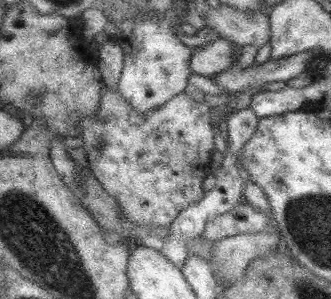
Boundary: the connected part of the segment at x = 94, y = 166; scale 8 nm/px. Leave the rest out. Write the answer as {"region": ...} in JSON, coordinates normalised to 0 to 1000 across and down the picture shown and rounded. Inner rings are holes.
{"region":[[[317,281],[308,284],[308,298],[302,298],[302,338],[293,341],[287,385],[278,395],[251,395],[248,408],[239,408],[239,441],[230,458],[242,455],[248,462],[248,485],[242,492],[257,505],[266,542],[263,565],[269,565],[272,579],[302,609],[302,619],[320,635],[320,645],[356,676],[363,722],[381,736],[381,746],[396,746],[396,753],[411,756],[447,749],[459,756],[508,756],[550,696],[562,696],[580,682],[580,676],[598,672],[598,662],[610,662],[610,649],[622,642],[610,635],[610,605],[628,579],[637,512],[650,505],[647,478],[640,478],[644,445],[631,408],[628,365],[631,355],[625,341],[592,344],[592,338],[580,338],[559,308],[550,308],[526,324],[514,324],[495,351],[477,351],[471,365],[453,365],[453,378],[441,378],[441,388],[423,388],[423,378],[411,378],[411,371],[393,358],[393,344],[387,344],[356,304],[338,304],[338,298],[326,298]]]}

